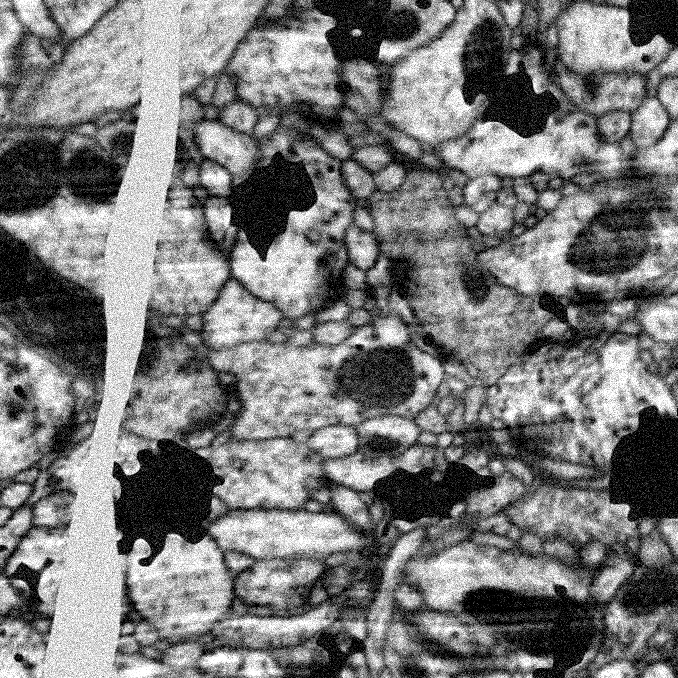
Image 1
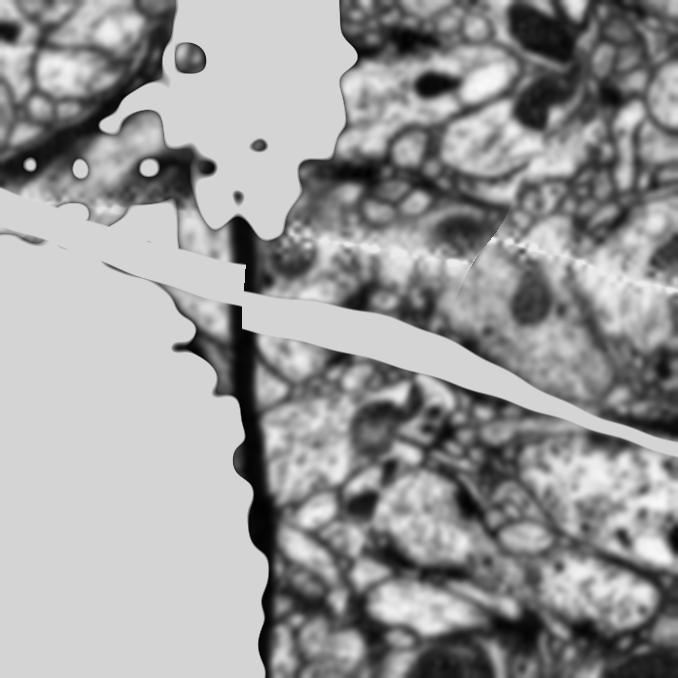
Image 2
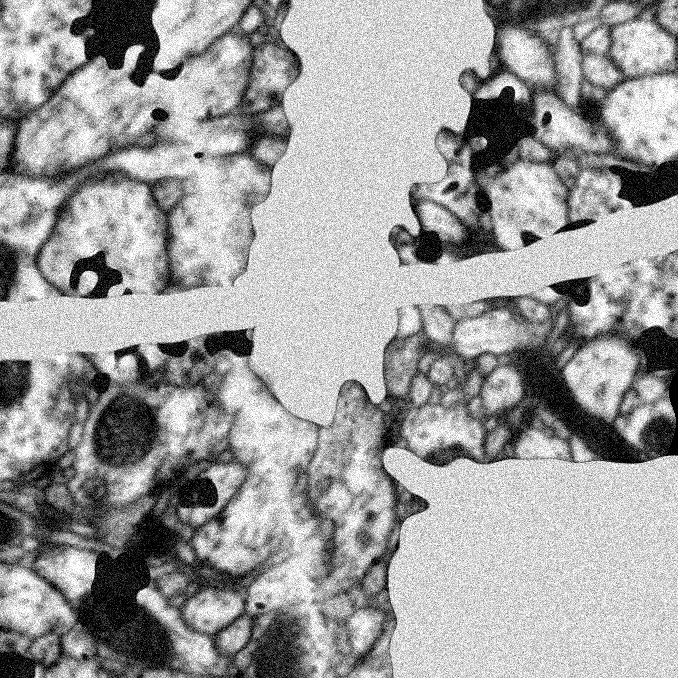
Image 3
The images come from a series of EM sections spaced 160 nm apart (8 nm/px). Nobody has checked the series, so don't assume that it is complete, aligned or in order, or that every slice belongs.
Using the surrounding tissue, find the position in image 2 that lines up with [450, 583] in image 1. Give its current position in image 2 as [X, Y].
[459, 631]

